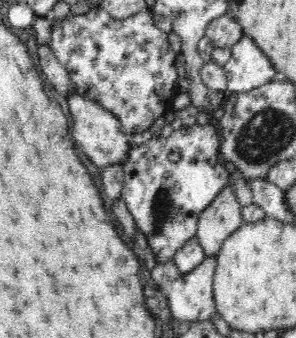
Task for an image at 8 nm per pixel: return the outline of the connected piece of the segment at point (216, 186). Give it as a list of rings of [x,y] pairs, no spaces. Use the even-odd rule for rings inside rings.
[[[210,123],[192,126],[190,134],[182,134],[180,130],[175,130],[166,138],[159,135],[140,145],[130,145],[129,156],[122,164],[124,181],[121,198],[126,201],[126,207],[132,213],[136,226],[144,233],[157,262],[172,260],[187,240],[196,237],[200,213],[229,182],[227,168],[217,159],[219,146],[219,131]],[[173,150],[180,151],[180,160],[176,162],[168,158],[168,154]]]

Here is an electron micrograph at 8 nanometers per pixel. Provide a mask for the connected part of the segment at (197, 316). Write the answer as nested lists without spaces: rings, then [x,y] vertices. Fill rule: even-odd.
[[[216,257],[204,260],[189,273],[181,274],[178,280],[162,292],[161,297],[169,302],[174,319],[182,321],[210,320],[216,307],[213,295],[213,276]]]

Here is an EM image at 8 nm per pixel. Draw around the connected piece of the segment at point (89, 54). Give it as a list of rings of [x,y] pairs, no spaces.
[[[99,6],[78,16],[69,13],[59,22],[52,23],[51,36],[52,53],[68,71],[74,88],[81,95],[95,99],[105,110],[115,115],[127,135],[132,136],[146,130],[163,113],[168,113],[173,108],[172,102],[179,93],[178,73],[174,67],[177,55],[168,43],[167,34],[156,27],[153,16],[147,10],[125,20],[113,18]]]

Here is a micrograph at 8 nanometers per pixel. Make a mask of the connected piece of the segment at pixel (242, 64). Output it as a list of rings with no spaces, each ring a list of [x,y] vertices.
[[[244,34],[230,50],[231,57],[223,66],[229,93],[249,91],[279,77],[271,59],[250,36]]]

